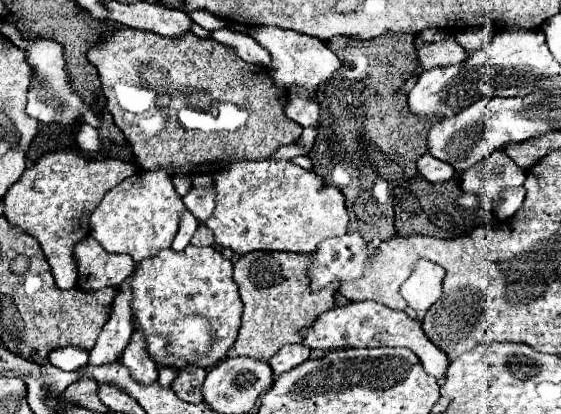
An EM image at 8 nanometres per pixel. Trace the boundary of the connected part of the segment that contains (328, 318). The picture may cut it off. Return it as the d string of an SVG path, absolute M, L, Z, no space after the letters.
M364 301L364 303L350 303L346 307L336 307L332 311L326 311L316 319L314 327L304 331L304 345L312 349L346 349L346 347L408 347L412 349L432 377L446 377L448 371L448 355L436 347L426 333L422 331L422 323L410 319L404 311L394 311L386 305L380 305L376 301Z

